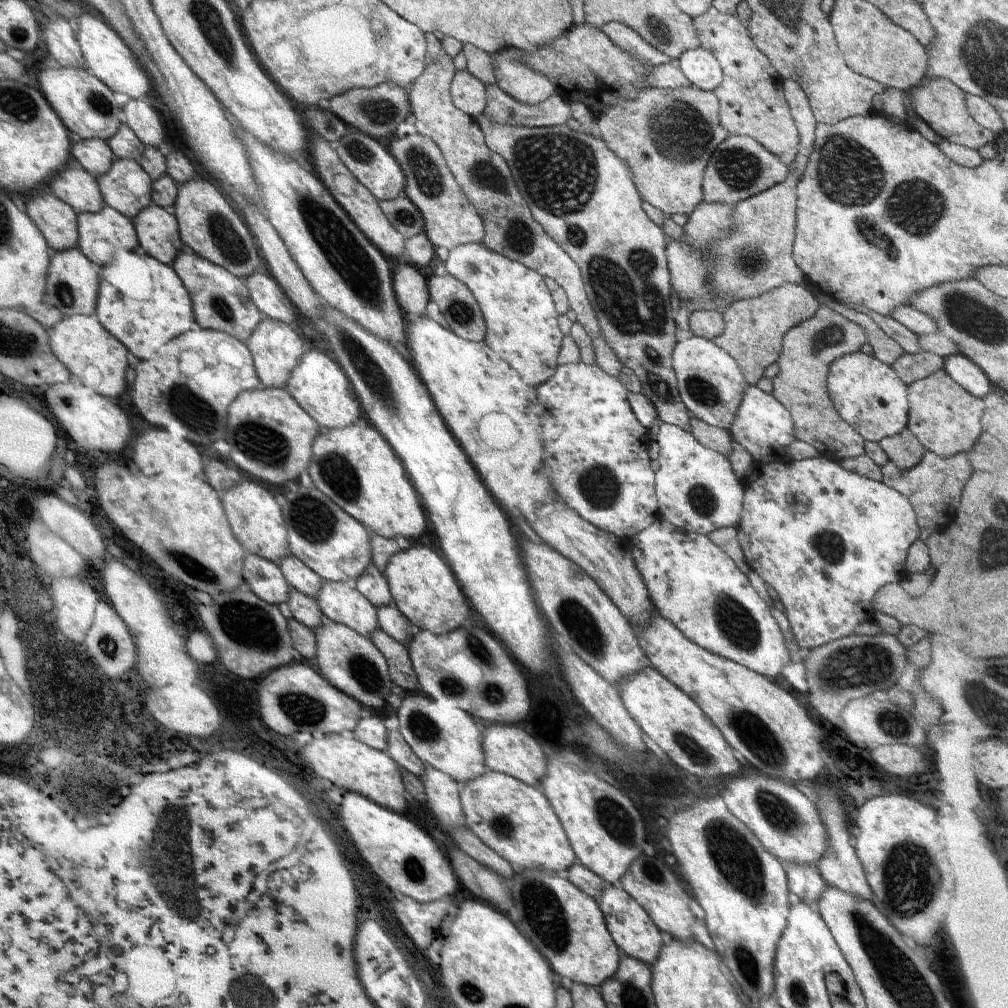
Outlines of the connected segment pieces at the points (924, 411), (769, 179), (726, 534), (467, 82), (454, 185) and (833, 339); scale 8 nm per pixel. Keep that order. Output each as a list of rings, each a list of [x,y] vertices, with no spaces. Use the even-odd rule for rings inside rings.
[[[944,369],[909,385],[908,400],[907,427],[926,451],[944,458],[966,453],[984,432],[981,425],[984,400],[966,392]]]
[[[730,135],[712,152],[702,181],[703,201],[712,204],[738,204],[760,192],[764,192],[788,178],[789,165],[768,152],[757,140],[746,135]]]
[[[724,527],[721,529],[716,529],[714,532],[711,532],[707,537],[708,540],[711,540],[720,550],[723,550],[734,560],[734,564],[738,566],[740,572],[743,572],[746,575],[746,578],[750,580],[750,584],[756,588],[758,594],[764,594],[766,592],[766,584],[762,578],[758,578],[748,562],[744,558],[744,553],[740,546],[738,540],[737,527]]]
[[[455,70],[451,82],[452,102],[462,111],[476,118],[486,106],[485,85],[466,70]]]
[[[415,133],[404,138],[392,137],[389,141],[391,154],[398,161],[405,176],[406,184],[403,195],[408,197],[420,210],[424,222],[424,234],[434,247],[442,246],[452,250],[460,244],[481,242],[484,240],[484,222],[476,208],[460,190],[455,176],[452,176],[440,148],[422,134]]]
[[[820,305],[810,320],[788,329],[777,360],[780,371],[772,379],[771,395],[792,416],[796,439],[814,446],[820,454],[833,461],[840,462],[848,457],[861,457],[865,454],[864,438],[840,418],[827,396],[830,364],[842,356],[860,352],[864,344],[868,344],[868,336],[860,324],[844,318],[830,306]]]

